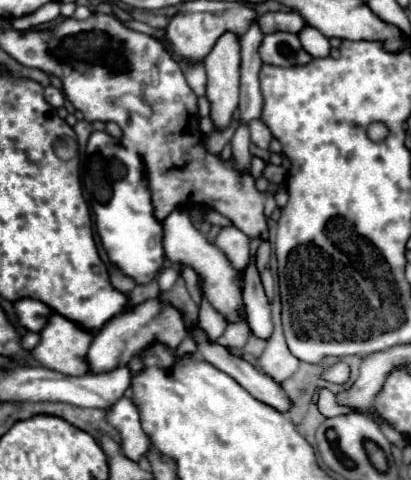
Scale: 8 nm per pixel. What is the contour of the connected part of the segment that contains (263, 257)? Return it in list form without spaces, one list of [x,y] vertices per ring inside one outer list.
[[[263,241],[260,244],[256,254],[256,266],[260,274],[262,274],[262,272],[264,272],[264,268],[268,266],[271,253],[272,253],[272,250],[271,250],[270,242]]]

